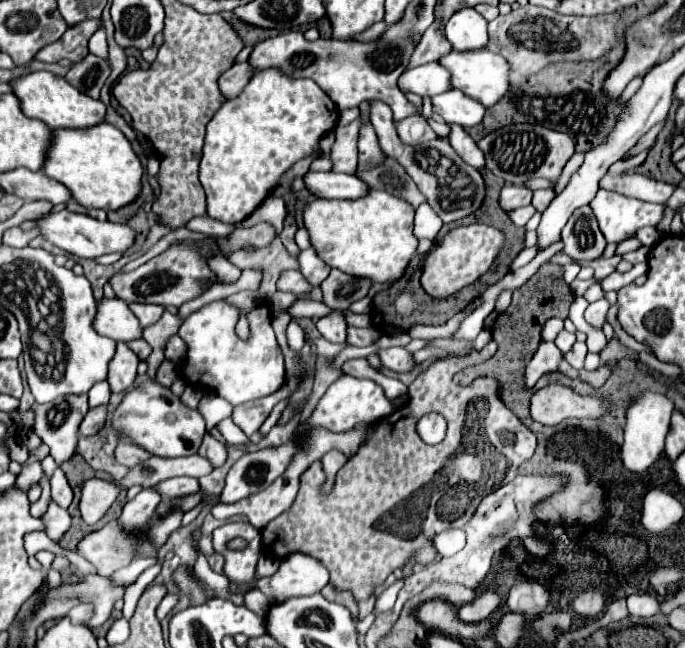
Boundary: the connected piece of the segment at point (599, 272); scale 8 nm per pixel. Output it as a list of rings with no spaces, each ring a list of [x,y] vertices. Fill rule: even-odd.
[[[616,254],[612,258],[602,258],[602,260],[584,261],[583,263],[578,261],[578,265],[580,267],[590,266],[590,268],[594,268],[594,278],[596,280],[602,280],[602,278],[606,278],[608,274],[612,274],[616,270],[616,264],[618,262],[620,262],[620,256]]]

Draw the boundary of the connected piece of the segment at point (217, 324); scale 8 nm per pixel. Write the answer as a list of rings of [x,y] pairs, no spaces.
[[[218,300],[192,312],[178,328],[178,336],[188,346],[186,370],[182,370],[184,380],[200,390],[212,388],[220,398],[224,398],[230,404],[244,404],[248,400],[268,396],[276,392],[286,380],[284,354],[272,330],[268,304],[264,302],[262,306],[256,306],[248,314],[250,324],[248,340],[242,340],[236,334],[238,318],[240,318],[238,308],[226,304],[224,300]]]

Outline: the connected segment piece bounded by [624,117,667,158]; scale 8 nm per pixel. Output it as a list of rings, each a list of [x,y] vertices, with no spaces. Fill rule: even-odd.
[[[667,117],[660,123],[653,126],[642,138],[633,146],[624,156],[624,158],[629,156],[636,156],[642,151],[648,149],[657,137],[657,134],[662,130],[665,125]]]

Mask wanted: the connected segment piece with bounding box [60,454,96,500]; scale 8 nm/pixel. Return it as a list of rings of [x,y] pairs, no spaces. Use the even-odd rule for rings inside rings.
[[[74,454],[70,460],[62,462],[60,468],[64,470],[70,486],[74,488],[74,498],[76,498],[76,500],[78,500],[78,486],[82,486],[82,482],[88,480],[90,476],[96,476],[96,472],[84,462],[84,458],[80,458],[80,456],[76,456],[76,454]]]

